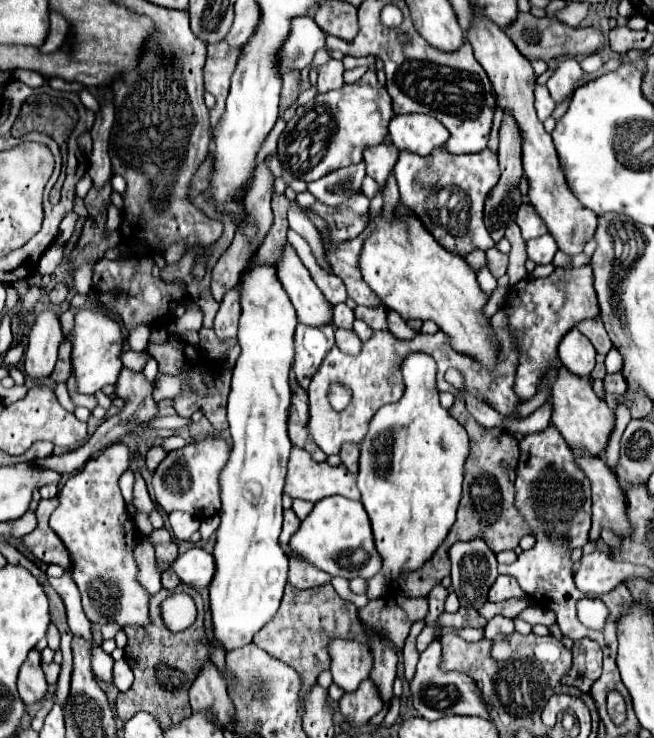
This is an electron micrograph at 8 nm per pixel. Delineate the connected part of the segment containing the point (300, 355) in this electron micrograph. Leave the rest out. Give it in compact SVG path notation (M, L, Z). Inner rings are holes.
M297 325L295 329L295 377L299 385L307 391L319 365L335 345L333 327L307 329L307 325Z

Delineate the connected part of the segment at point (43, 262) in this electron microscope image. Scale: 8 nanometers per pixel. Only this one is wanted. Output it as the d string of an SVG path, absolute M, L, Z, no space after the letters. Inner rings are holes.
M51 245L51 247L45 251L45 255L39 259L37 271L39 271L41 275L51 275L53 269L61 263L61 259L63 259L63 247Z

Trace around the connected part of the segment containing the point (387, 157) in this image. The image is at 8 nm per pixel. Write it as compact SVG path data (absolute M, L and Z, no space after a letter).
M387 143L367 147L363 151L363 161L367 163L367 175L373 177L381 187L385 185L391 169L397 161L397 153L399 153L399 149L395 149L393 145L387 145Z

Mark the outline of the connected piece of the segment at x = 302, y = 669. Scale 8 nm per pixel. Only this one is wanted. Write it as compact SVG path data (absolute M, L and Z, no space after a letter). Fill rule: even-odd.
M331 583L311 589L295 589L293 585L285 587L285 595L281 601L281 607L273 621L265 625L255 637L253 643L273 657L281 659L283 663L297 669L297 673L303 679L301 695L317 681L317 675L325 669L329 669L329 655L327 645L331 639L353 639L365 643L365 631L357 617L357 607L351 601L345 601L337 595ZM337 613L339 613L339 633L337 633Z

